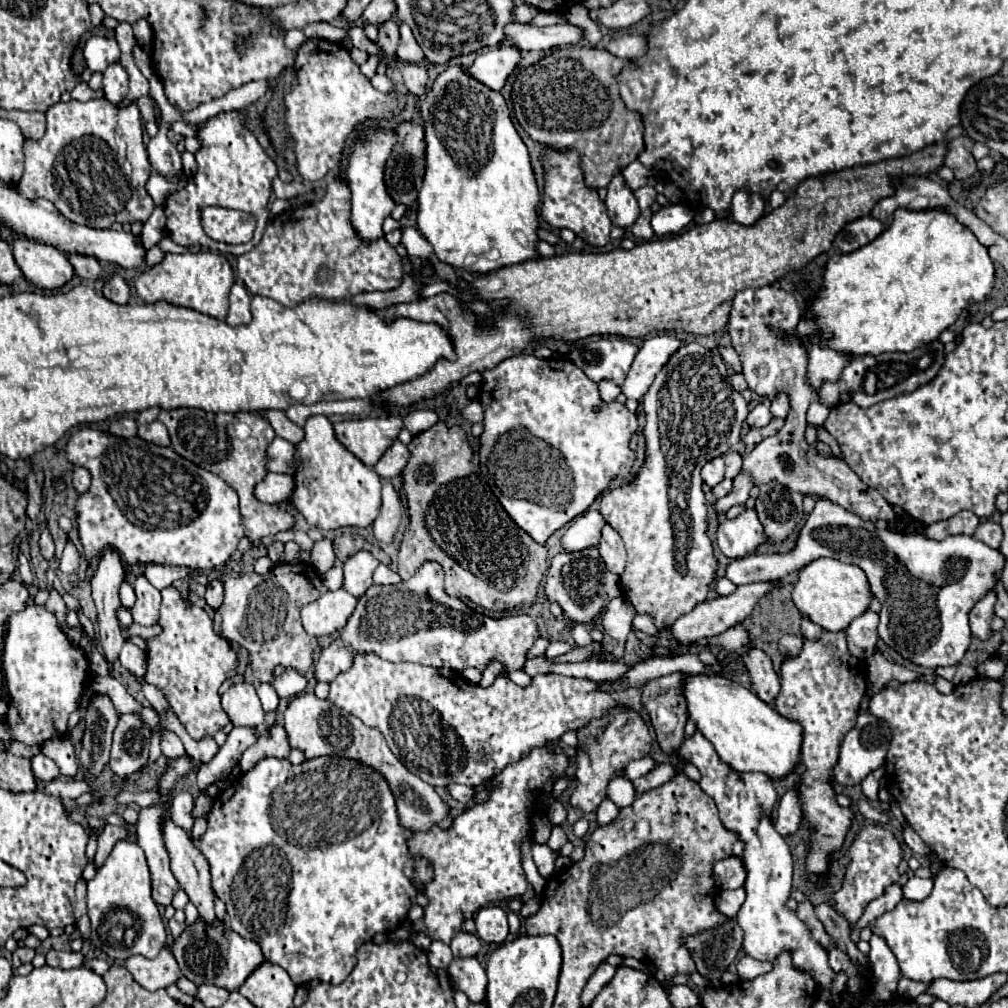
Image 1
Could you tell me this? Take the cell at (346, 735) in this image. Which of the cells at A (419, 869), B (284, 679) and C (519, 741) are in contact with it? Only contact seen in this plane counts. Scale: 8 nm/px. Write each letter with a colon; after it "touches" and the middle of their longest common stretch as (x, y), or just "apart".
A: touches (377, 773)
B: touches (296, 695)
C: touches (385, 741)

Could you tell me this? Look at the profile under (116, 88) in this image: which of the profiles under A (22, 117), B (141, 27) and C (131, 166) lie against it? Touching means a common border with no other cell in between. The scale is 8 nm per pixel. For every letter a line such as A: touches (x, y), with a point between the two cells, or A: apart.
A: apart
B: apart
C: touches (109, 101)

